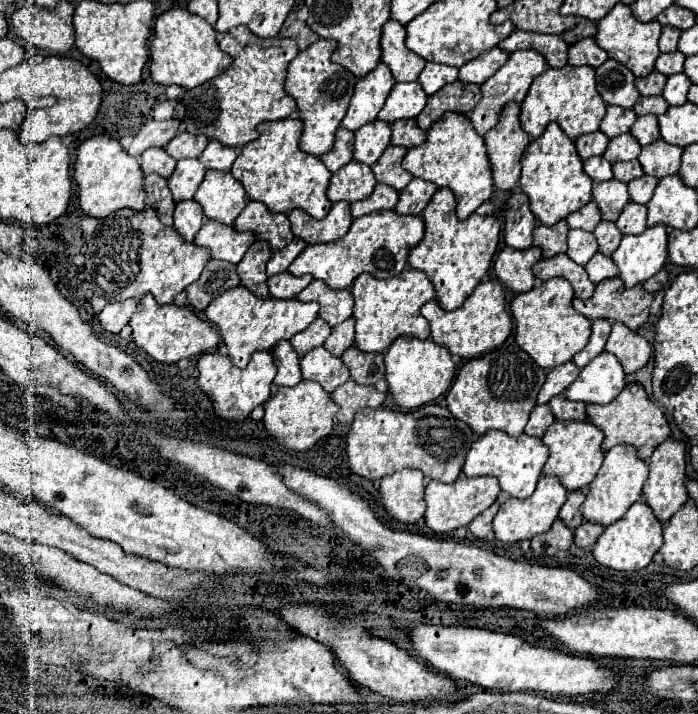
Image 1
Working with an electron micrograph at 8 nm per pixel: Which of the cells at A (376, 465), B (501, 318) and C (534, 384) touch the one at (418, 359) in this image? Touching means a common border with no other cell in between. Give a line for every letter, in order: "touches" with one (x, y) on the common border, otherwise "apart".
A: touches (417, 407)
B: touches (441, 346)
C: touches (451, 383)

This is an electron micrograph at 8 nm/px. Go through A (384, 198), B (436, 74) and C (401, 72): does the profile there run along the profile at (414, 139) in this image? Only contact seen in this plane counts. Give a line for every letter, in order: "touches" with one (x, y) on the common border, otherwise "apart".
A: apart
B: apart
C: apart

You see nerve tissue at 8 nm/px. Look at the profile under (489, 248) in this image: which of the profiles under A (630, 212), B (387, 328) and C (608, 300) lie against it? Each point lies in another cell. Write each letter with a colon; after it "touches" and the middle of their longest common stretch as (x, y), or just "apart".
A: apart
B: touches (425, 276)
C: apart

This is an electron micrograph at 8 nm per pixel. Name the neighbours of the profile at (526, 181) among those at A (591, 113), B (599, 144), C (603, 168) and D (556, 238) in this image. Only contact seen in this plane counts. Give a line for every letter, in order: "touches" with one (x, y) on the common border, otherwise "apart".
A: touches (559, 128)
B: touches (577, 151)
C: touches (585, 172)
D: touches (551, 224)

